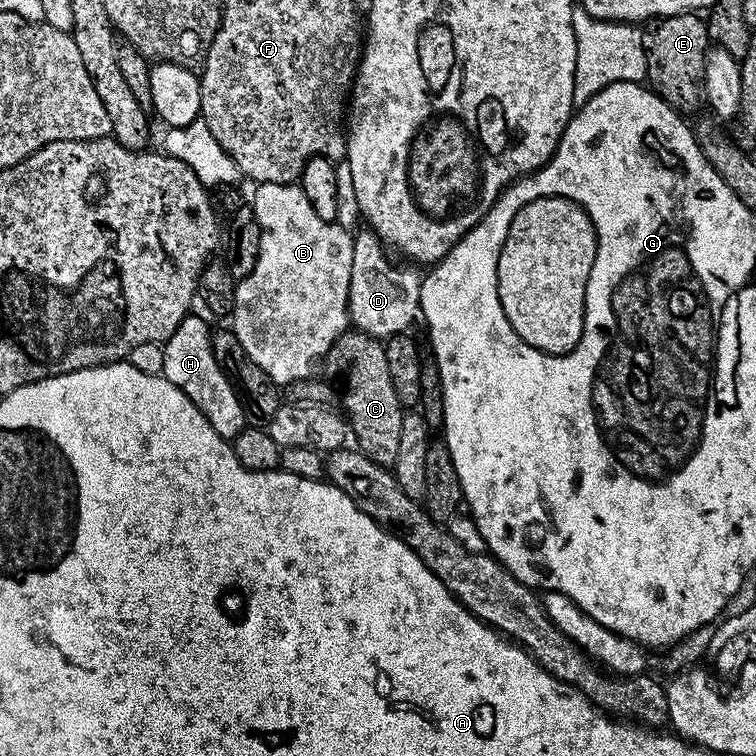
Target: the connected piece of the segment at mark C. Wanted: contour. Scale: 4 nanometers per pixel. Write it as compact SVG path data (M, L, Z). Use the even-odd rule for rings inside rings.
M345 330L333 342L327 359L352 360L344 376L343 411L354 440L356 436L355 447L376 464L395 465L398 446L402 442L402 422L406 408L401 404L398 394L394 394L394 382L390 382L390 366L386 363L383 343L364 331Z

